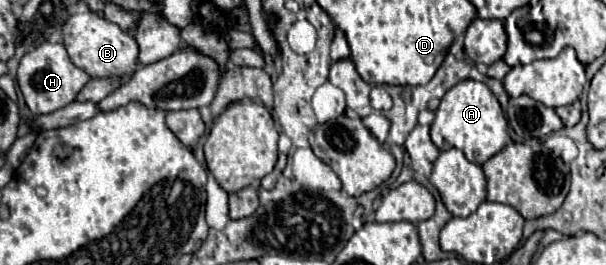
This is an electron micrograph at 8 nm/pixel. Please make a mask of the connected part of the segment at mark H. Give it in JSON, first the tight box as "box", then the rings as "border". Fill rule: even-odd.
{"box":[17,41,91,115],"border":[[[49,41],[41,43],[35,49],[31,49],[29,53],[25,53],[21,63],[19,63],[19,71],[17,71],[19,89],[21,89],[21,93],[25,97],[25,103],[31,109],[33,115],[53,113],[53,111],[73,103],[77,93],[83,89],[83,85],[89,79],[91,77],[83,69],[73,65],[73,61],[69,59],[63,43],[49,43]]]}

